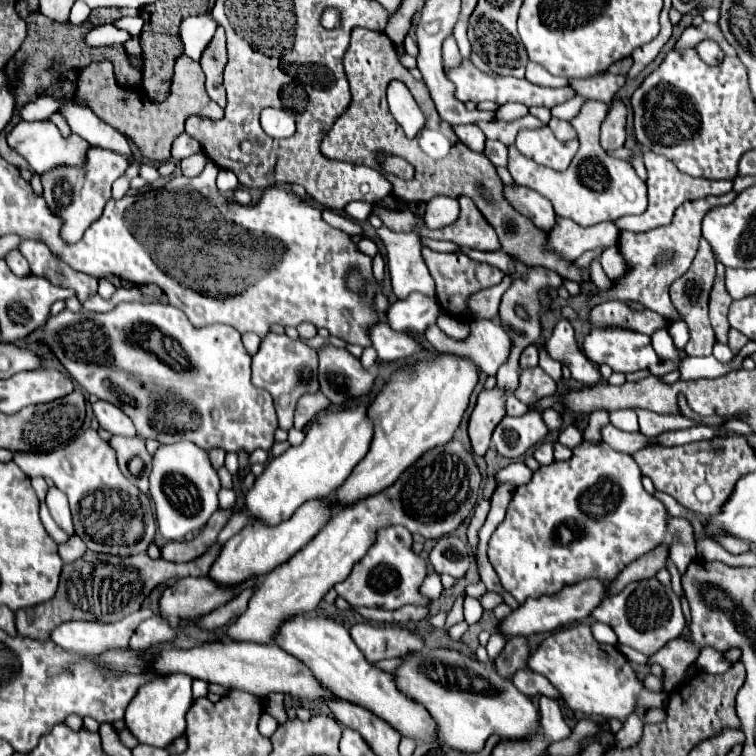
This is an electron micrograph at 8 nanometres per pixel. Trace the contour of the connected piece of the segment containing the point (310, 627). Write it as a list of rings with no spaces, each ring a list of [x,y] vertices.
[[[294,616],[290,622],[282,624],[276,636],[276,644],[302,660],[330,692],[334,692],[342,700],[372,710],[374,714],[378,714],[378,718],[390,722],[390,726],[394,726],[394,730],[398,730],[402,736],[412,740],[438,738],[438,724],[434,722],[430,712],[420,702],[416,702],[414,698],[406,698],[406,694],[398,690],[394,674],[376,668],[364,656],[364,652],[354,644],[350,630],[344,624],[328,620],[330,618]]]

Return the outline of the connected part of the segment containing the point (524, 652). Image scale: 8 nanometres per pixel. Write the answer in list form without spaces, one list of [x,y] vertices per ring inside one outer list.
[[[524,636],[510,638],[504,652],[496,658],[496,672],[510,678],[510,674],[514,674],[514,670],[526,668],[528,656],[530,656],[528,640]]]

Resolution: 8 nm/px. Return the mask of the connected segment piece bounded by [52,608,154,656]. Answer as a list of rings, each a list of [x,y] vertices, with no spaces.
[[[140,608],[138,612],[122,618],[120,622],[102,624],[102,622],[64,622],[52,634],[54,644],[62,646],[64,650],[98,656],[108,650],[126,648],[130,636],[138,628],[140,622],[148,620],[154,612],[150,608]]]

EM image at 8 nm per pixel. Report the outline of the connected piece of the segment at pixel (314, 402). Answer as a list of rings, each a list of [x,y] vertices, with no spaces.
[[[318,392],[318,394],[306,394],[298,400],[296,406],[296,414],[294,414],[294,428],[304,430],[304,426],[316,418],[316,414],[320,414],[322,410],[330,408],[330,400]]]

